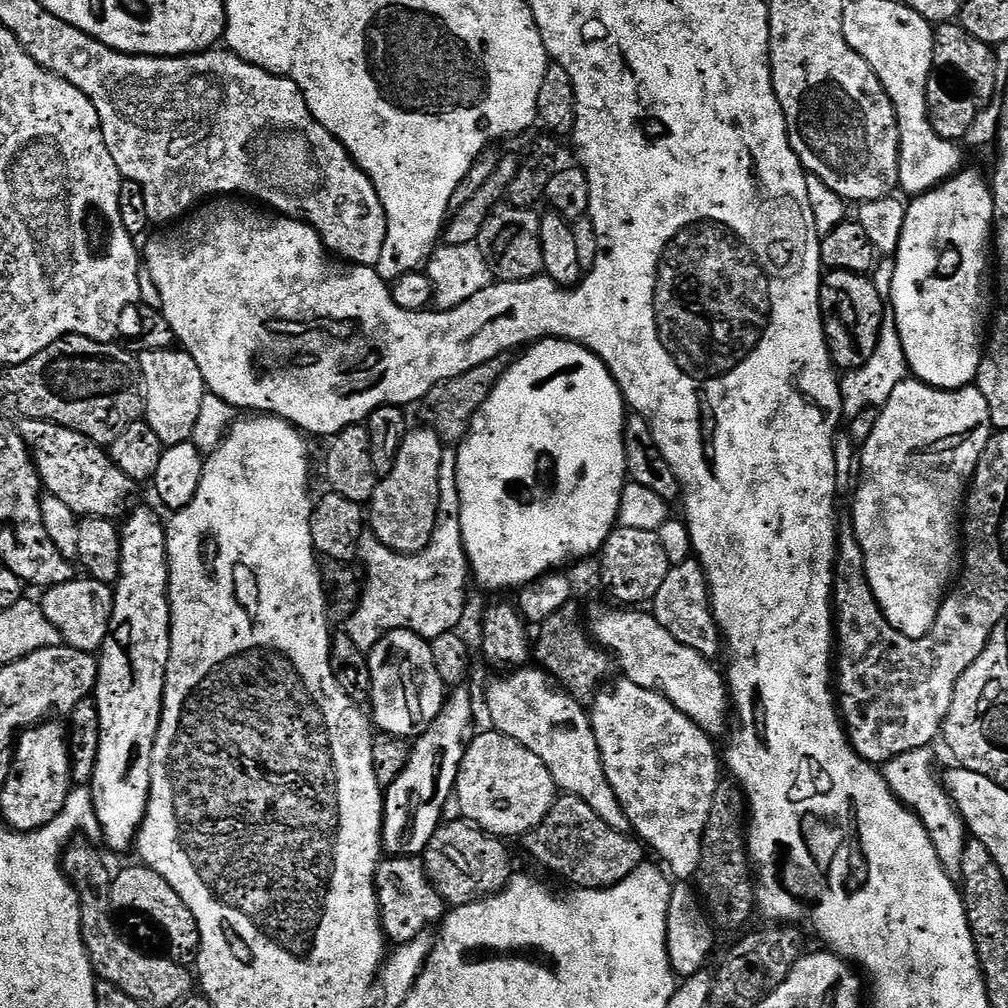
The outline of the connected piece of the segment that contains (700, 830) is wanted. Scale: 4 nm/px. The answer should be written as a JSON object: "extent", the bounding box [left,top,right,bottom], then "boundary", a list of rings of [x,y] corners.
{"extent":[590,678,722,881],"boundary":[[[623,678],[617,680],[613,688],[605,687],[597,691],[590,704],[592,729],[606,778],[626,814],[631,831],[668,863],[667,871],[677,881],[691,881],[700,869],[702,838],[716,787],[722,779],[722,760],[718,748],[716,752],[712,745],[715,744],[713,737],[682,714],[682,710],[675,708],[661,692],[643,688]]]}

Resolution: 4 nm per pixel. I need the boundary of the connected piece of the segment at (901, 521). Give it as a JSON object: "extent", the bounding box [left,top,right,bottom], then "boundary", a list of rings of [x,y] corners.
{"extent":[850,378,994,640],"boundary":[[[915,378],[903,380],[879,413],[870,438],[862,442],[860,485],[856,488],[850,523],[862,546],[868,585],[884,617],[894,630],[917,640],[934,626],[938,610],[961,567],[962,509],[978,462],[994,435],[992,415],[986,398],[975,386],[945,390],[931,388]]]}

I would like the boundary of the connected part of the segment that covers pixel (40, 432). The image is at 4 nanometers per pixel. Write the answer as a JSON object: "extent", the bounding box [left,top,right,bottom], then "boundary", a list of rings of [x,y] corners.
{"extent":[19,419,134,520],"boundary":[[[21,419],[19,423],[20,437],[31,449],[45,493],[66,502],[70,510],[80,518],[101,516],[107,520],[116,520],[125,515],[134,482],[122,474],[118,466],[114,466],[111,455],[101,445],[74,430],[45,420]]]}

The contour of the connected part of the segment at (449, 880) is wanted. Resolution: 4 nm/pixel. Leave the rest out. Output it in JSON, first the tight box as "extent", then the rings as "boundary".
{"extent":[422,819,514,905],"boundary":[[[463,819],[449,824],[441,823],[440,829],[430,838],[422,853],[424,869],[445,905],[473,904],[500,892],[514,875],[512,860],[503,839],[483,832]]]}

